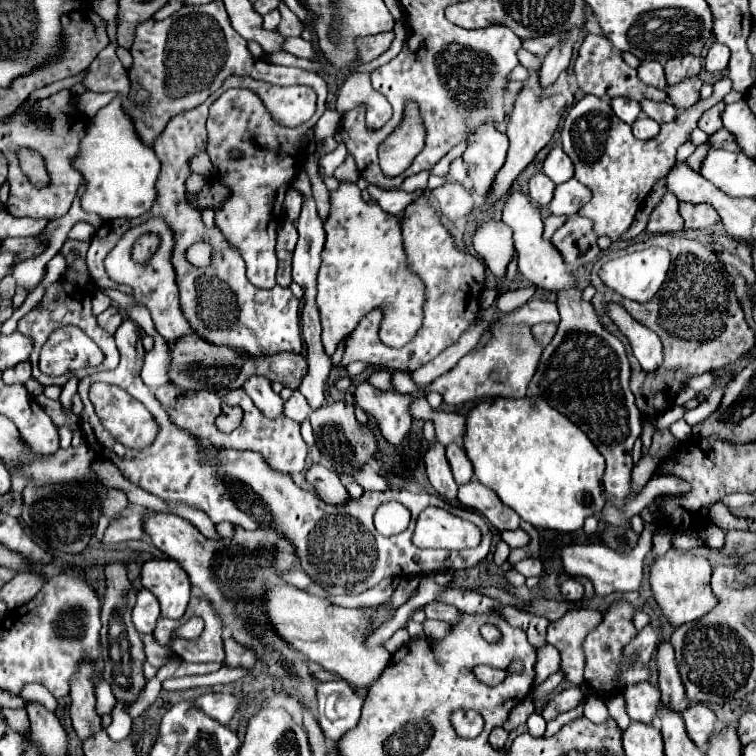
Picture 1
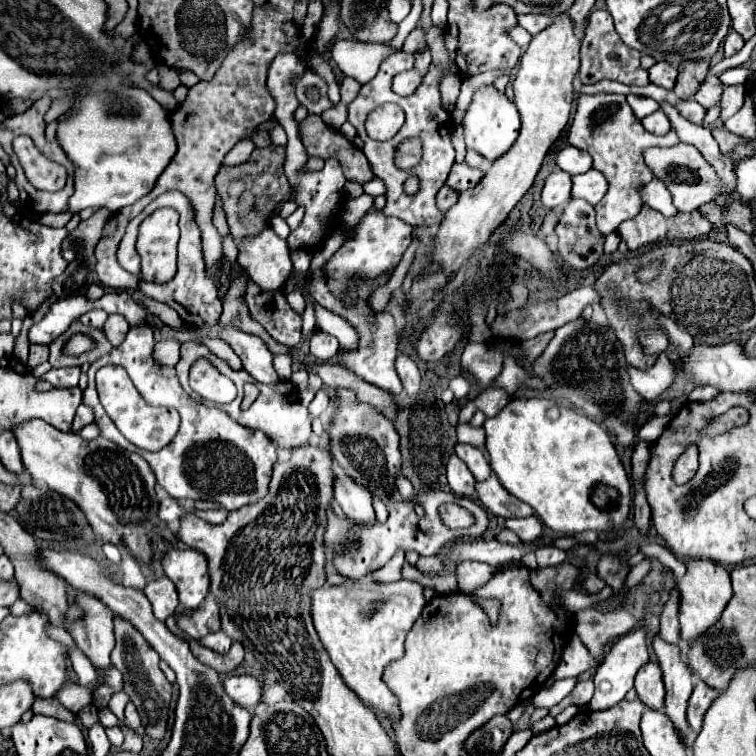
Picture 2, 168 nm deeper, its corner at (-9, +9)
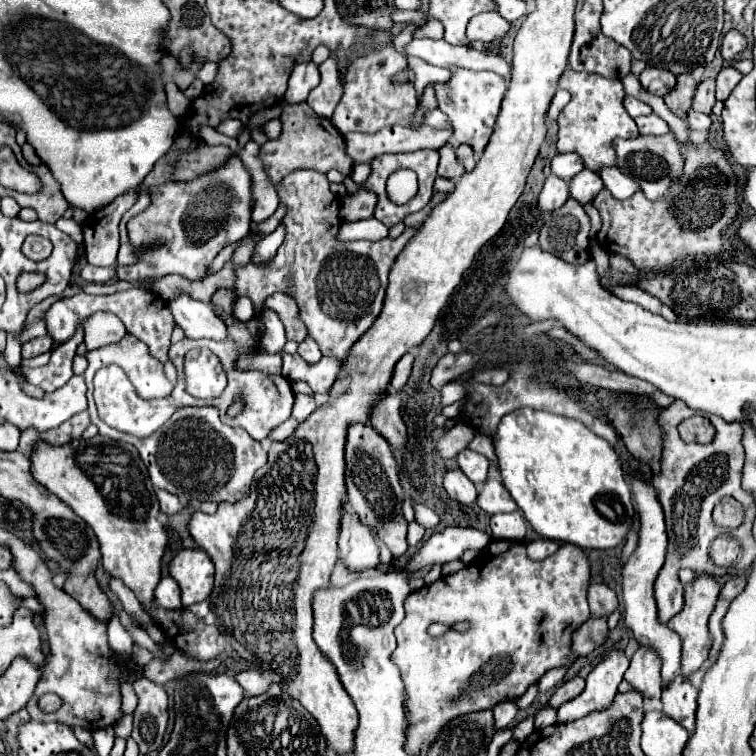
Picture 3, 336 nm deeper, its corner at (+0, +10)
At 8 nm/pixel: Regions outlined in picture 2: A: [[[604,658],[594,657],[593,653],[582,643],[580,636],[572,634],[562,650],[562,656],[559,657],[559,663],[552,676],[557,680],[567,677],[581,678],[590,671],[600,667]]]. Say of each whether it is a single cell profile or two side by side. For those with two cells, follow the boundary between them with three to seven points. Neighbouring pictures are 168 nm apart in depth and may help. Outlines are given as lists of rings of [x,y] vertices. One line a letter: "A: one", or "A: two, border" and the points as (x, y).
A: one

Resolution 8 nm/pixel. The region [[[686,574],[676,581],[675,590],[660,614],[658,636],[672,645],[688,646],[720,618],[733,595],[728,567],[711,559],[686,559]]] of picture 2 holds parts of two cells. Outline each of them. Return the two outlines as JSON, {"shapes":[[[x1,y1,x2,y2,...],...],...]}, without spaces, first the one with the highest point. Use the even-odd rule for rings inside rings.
{"shapes":[[[686,559,686,574,676,581,679,594,678,620,682,645,688,646,720,618,733,595,728,567,711,559]],[[673,590,671,596,660,614,660,631,658,636,663,641,672,645,682,645,680,637,680,625,678,620,679,594,678,590]]]}

